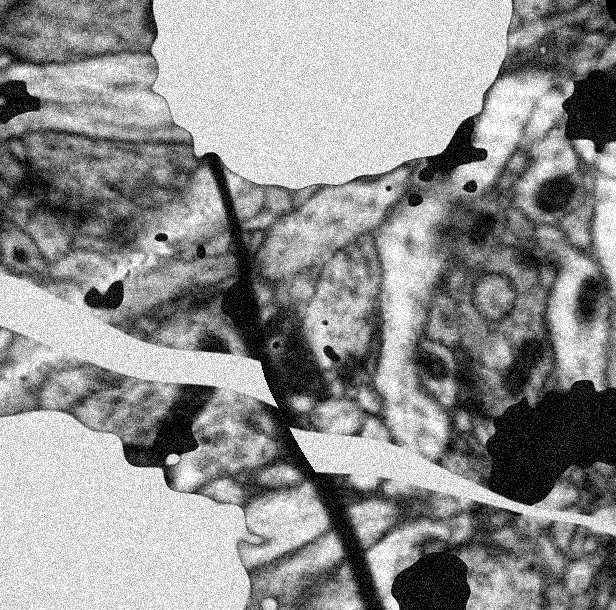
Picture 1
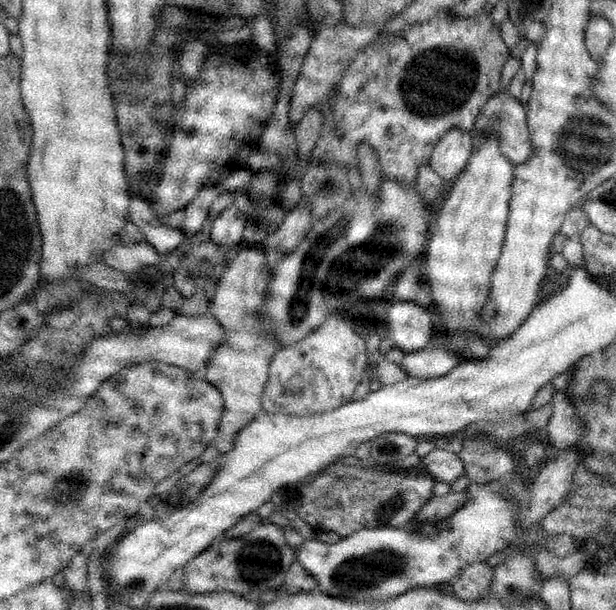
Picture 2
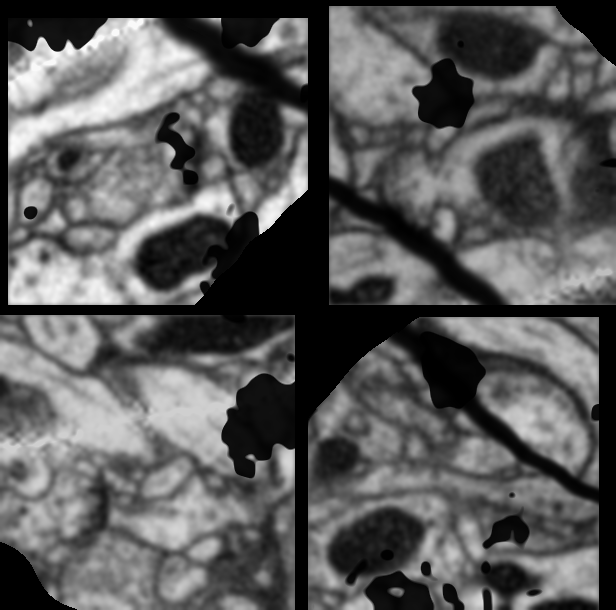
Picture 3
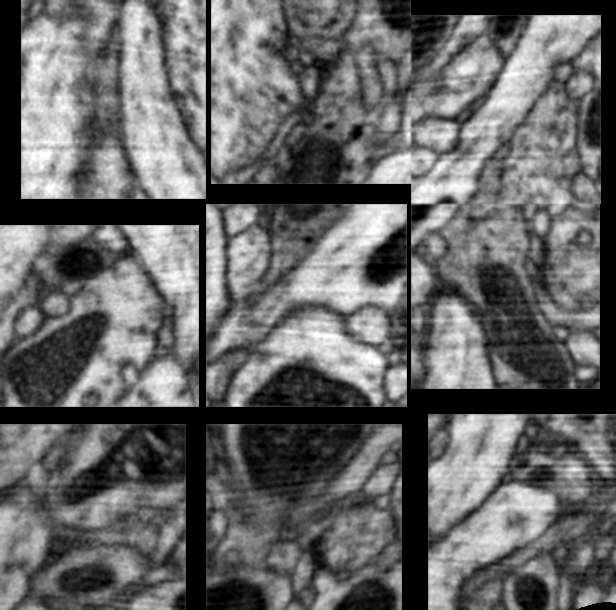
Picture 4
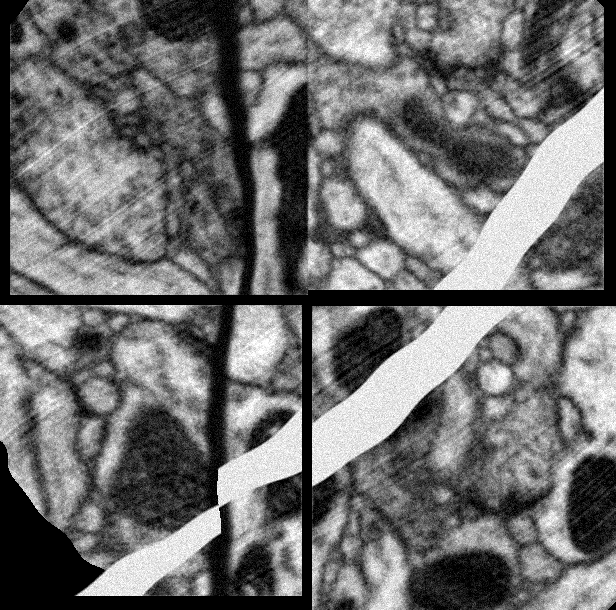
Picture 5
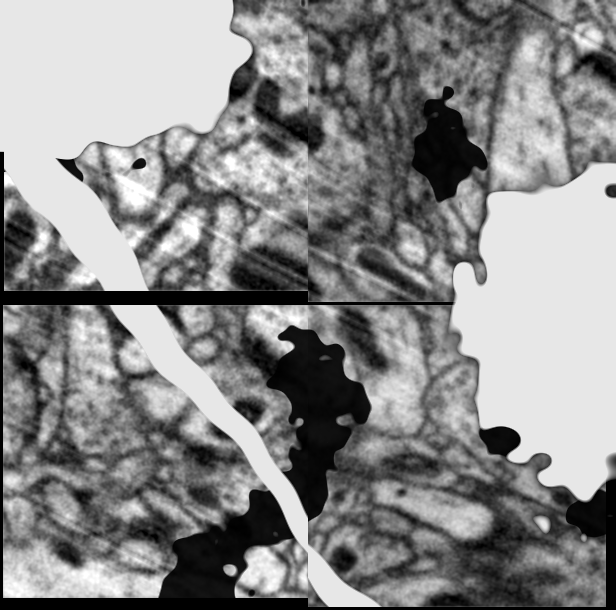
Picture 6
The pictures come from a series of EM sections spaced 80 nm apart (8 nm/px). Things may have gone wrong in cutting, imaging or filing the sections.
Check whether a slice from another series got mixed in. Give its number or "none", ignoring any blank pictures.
none

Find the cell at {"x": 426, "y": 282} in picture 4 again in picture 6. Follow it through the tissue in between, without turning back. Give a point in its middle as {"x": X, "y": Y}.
{"x": 195, "y": 315}

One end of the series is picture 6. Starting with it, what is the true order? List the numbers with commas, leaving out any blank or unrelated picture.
6, 1, 2, 3, 5, 4

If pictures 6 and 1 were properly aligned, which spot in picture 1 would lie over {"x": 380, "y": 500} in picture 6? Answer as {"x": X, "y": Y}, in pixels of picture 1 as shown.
{"x": 489, "y": 176}

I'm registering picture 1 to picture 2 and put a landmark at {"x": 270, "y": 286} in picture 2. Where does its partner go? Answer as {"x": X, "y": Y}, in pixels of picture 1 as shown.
{"x": 267, "y": 284}

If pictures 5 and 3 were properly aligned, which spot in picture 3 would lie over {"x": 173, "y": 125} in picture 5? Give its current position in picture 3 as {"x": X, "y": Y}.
{"x": 459, "y": 458}

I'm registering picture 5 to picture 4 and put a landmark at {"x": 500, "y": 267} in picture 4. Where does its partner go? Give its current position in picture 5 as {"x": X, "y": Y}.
{"x": 403, "y": 106}

